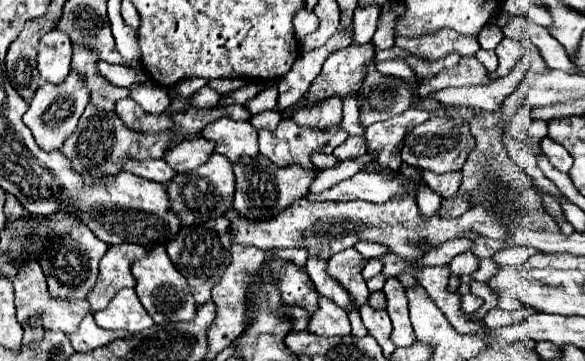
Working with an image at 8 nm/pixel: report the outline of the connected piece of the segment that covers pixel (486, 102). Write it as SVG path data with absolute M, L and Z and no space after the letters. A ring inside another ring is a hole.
M523 55L517 59L515 67L509 75L499 77L497 81L489 85L477 85L477 87L461 87L461 89L443 89L439 91L439 101L453 107L475 107L485 111L495 111L507 95L511 95L517 87L517 83L523 79L523 75L529 71L529 55Z

